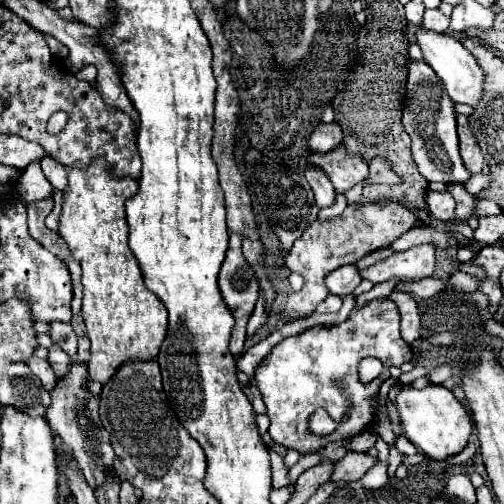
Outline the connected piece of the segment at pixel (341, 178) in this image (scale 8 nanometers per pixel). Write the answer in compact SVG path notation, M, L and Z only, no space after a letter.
M343 143L329 153L311 153L309 163L325 169L337 193L349 191L369 175L367 161L361 155L349 155Z

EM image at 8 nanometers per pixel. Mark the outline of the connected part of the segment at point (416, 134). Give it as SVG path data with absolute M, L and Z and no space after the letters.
M411 61L407 73L407 91L403 103L403 127L411 137L413 161L417 163L419 173L428 182L463 184L471 177L463 169L459 157L459 139L457 139L457 121L455 121L455 103L447 97L443 81L425 61Z

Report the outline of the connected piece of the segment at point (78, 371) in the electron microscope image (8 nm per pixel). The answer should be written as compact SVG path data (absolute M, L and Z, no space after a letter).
M73 363L71 373L67 373L67 381L59 381L57 387L51 391L51 407L47 409L45 417L51 429L63 439L71 455L77 459L87 483L95 489L105 481L107 473L113 473L115 453L109 443L109 433L99 421L99 403L95 395L85 387L85 381L87 367Z

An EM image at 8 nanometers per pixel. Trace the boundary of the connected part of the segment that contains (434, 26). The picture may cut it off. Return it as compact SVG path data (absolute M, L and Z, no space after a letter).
M425 9L425 17L423 17L423 27L443 33L449 29L449 17L445 17L439 9Z

